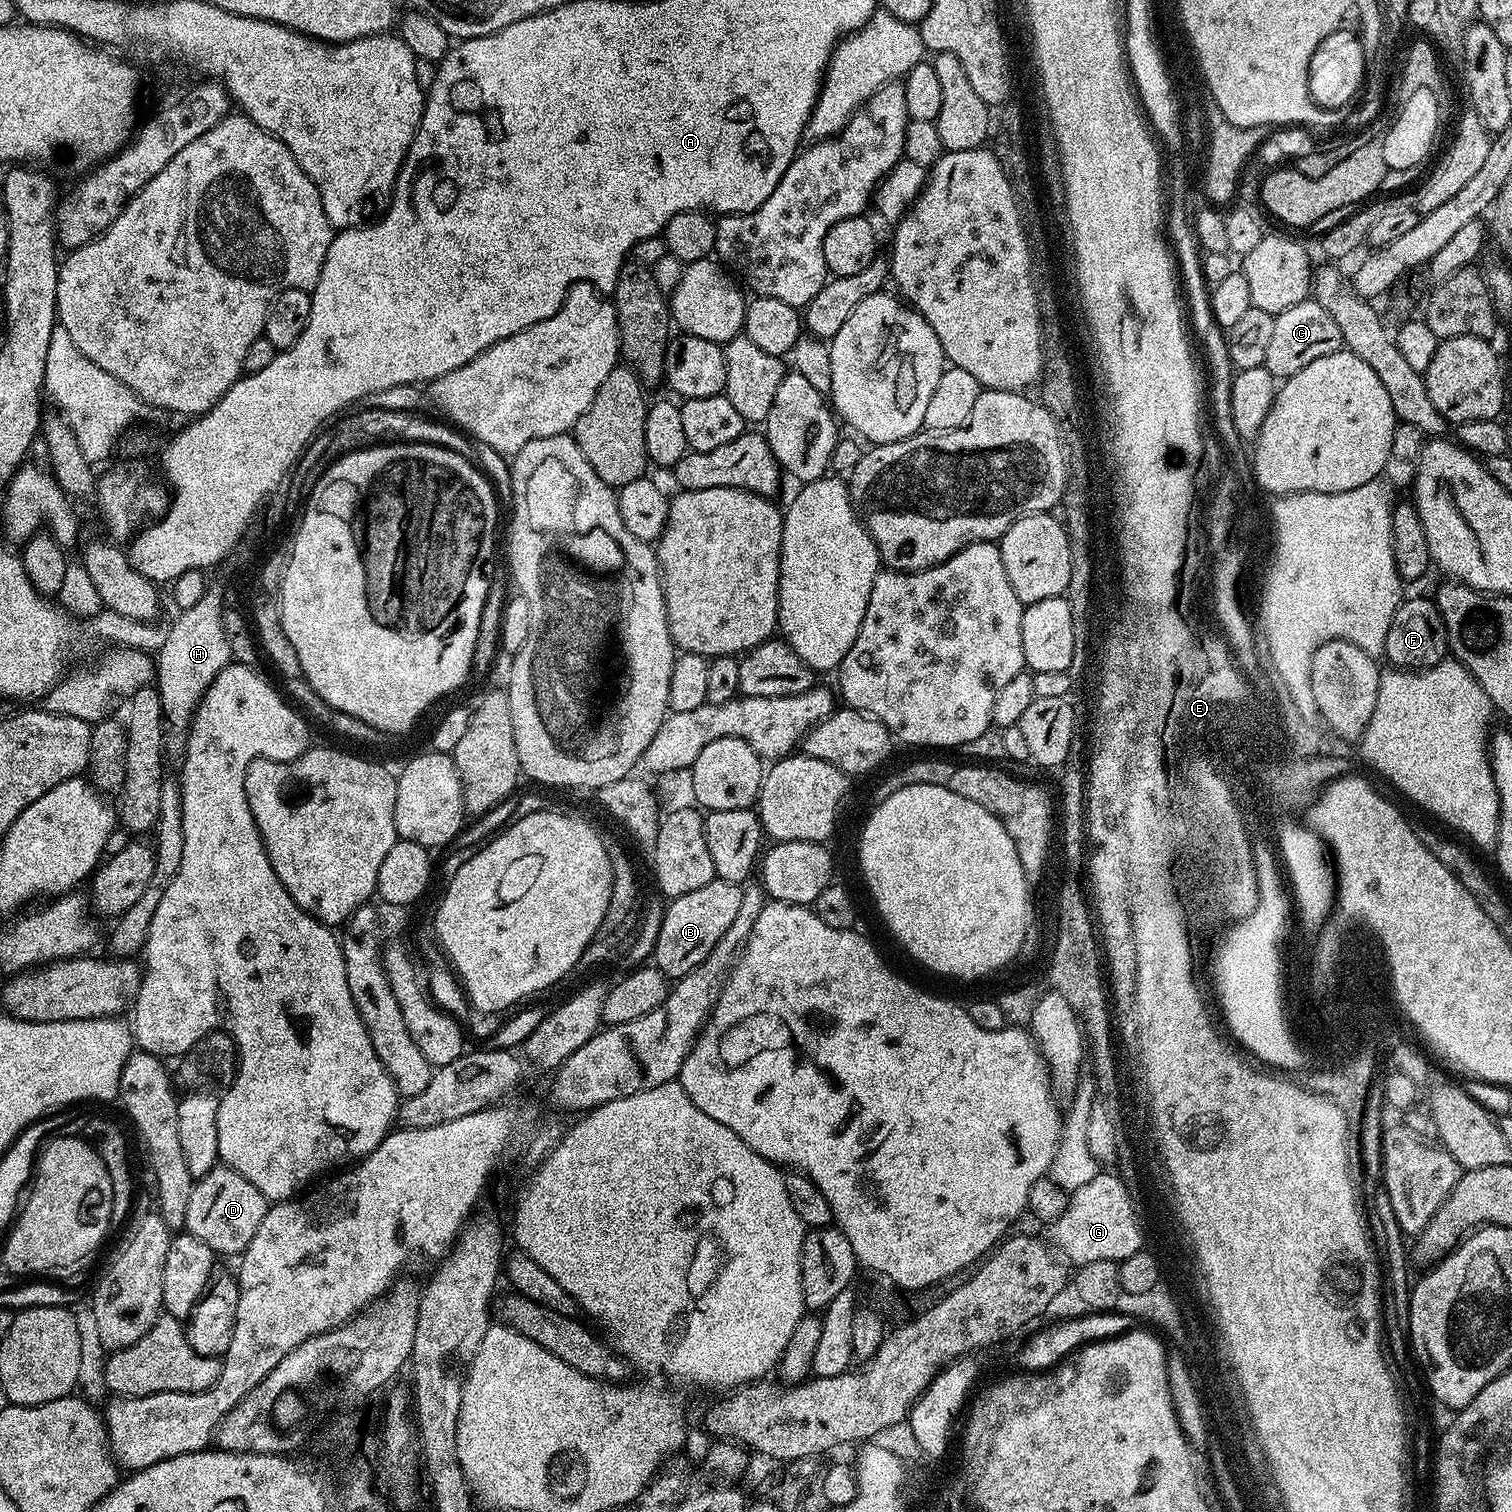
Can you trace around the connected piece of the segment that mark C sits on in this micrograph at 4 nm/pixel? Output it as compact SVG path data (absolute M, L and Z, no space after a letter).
M1309 298L1301 304L1290 306L1290 310L1275 313L1275 317L1274 335L1270 338L1270 347L1267 348L1264 359L1264 367L1268 369L1271 376L1277 378L1293 376L1298 374L1298 370L1302 370L1302 366L1310 366L1310 362L1314 362L1317 358L1326 358L1344 348L1342 330L1338 330L1338 322L1334 322L1332 315L1321 304L1317 304L1315 299Z

